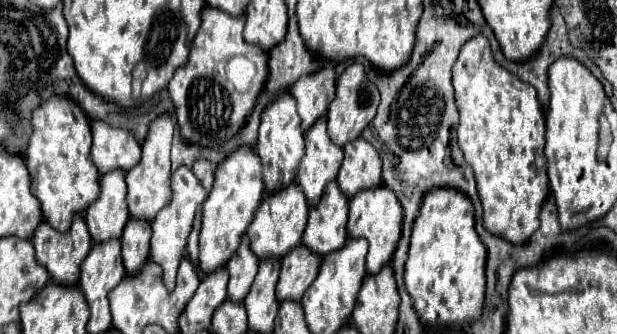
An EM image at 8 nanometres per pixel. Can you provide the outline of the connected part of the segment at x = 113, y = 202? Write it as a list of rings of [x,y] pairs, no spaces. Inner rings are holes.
[[[114,169],[100,179],[100,197],[86,209],[86,225],[92,241],[104,243],[108,239],[118,239],[126,221],[130,219],[126,207],[126,183],[124,173]]]

